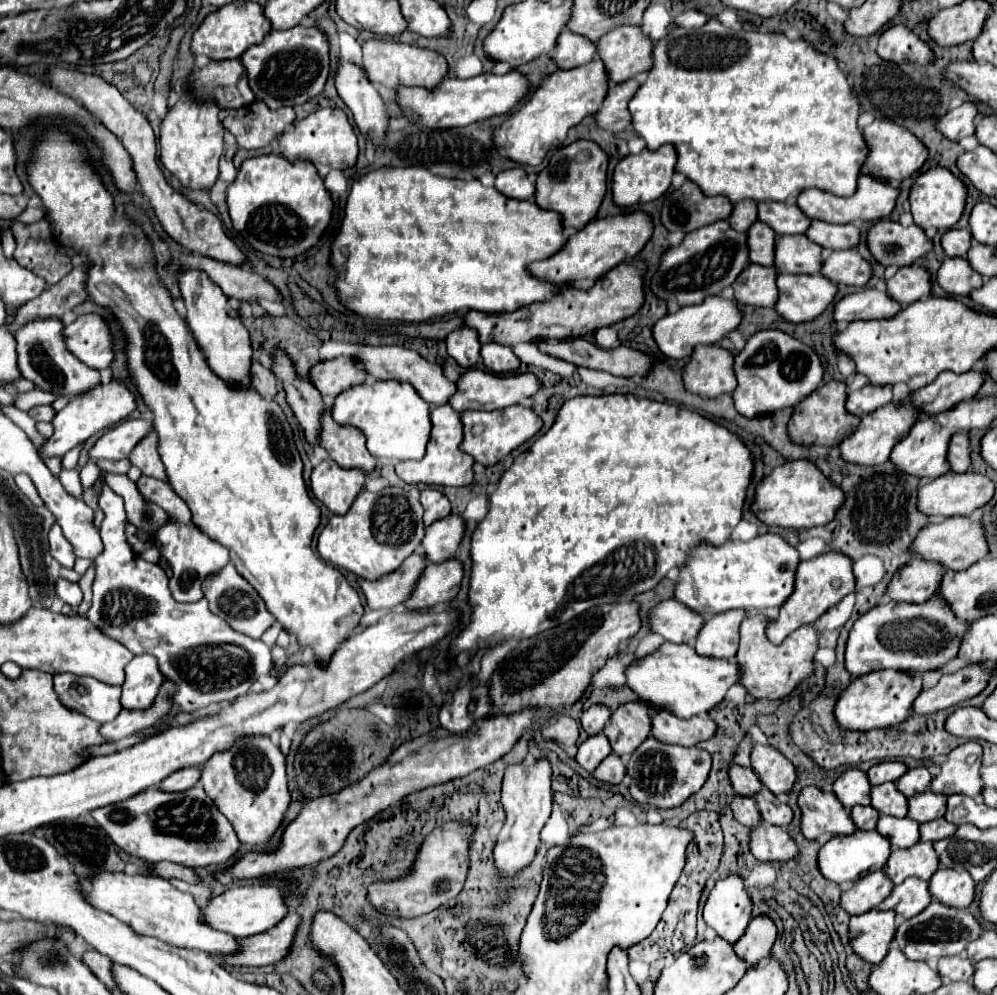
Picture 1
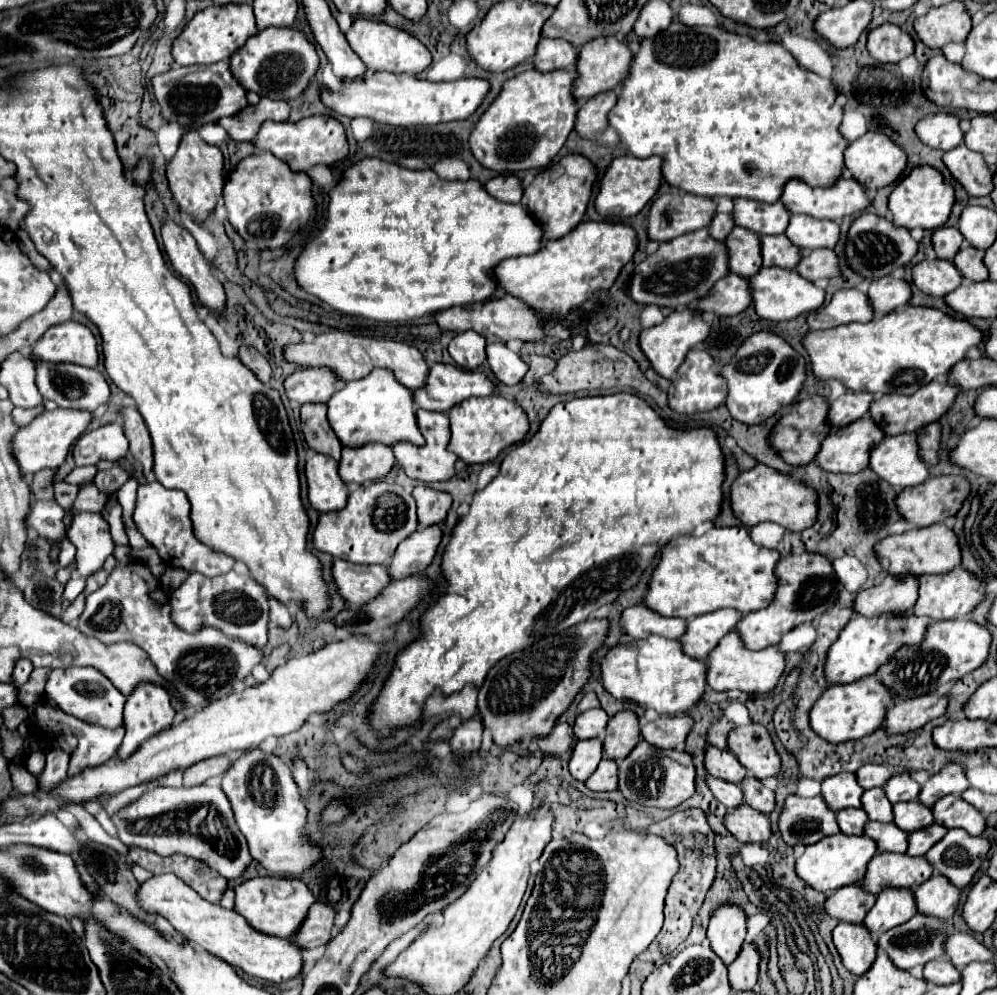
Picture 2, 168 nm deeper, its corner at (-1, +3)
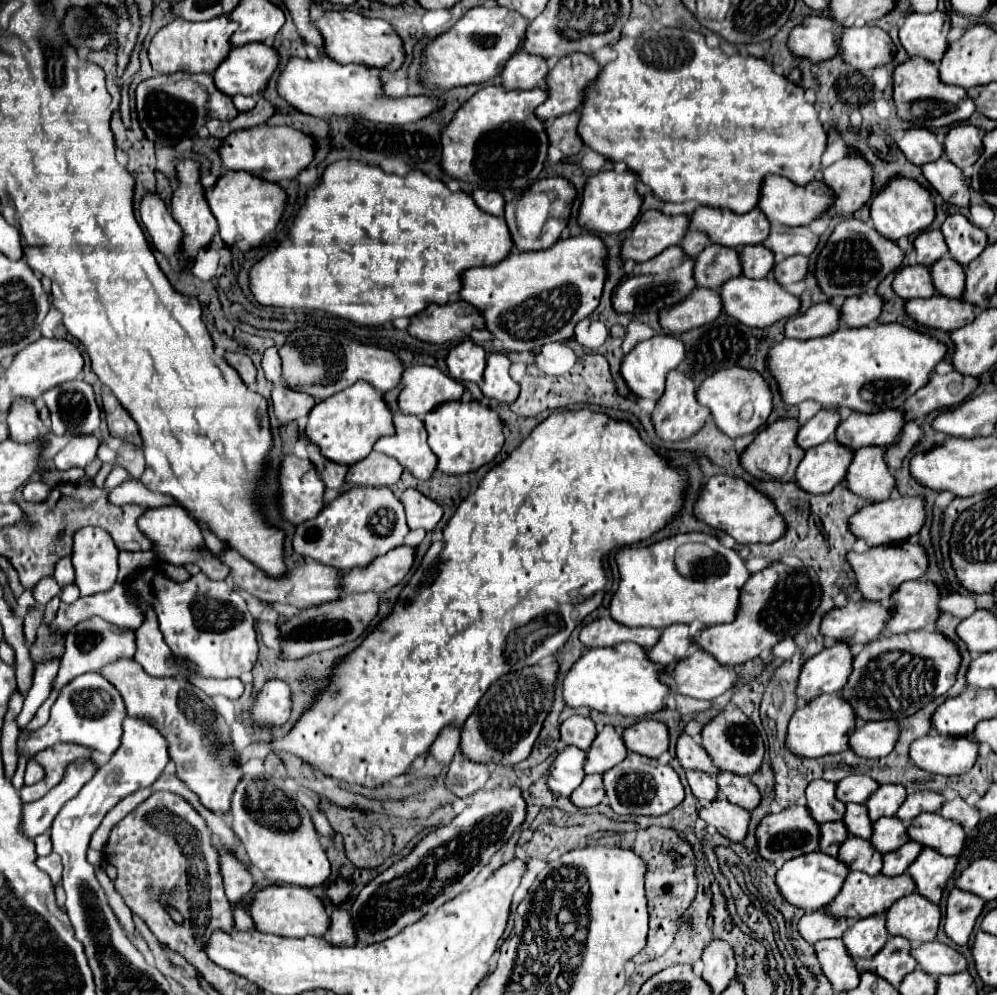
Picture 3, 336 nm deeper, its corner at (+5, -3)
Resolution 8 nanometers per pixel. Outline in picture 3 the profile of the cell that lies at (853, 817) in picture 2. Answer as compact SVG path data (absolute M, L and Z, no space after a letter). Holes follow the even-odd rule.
M829 822L821 826L821 850L825 854L837 856L841 842L845 842L845 838L849 836L849 832L845 830L843 822Z

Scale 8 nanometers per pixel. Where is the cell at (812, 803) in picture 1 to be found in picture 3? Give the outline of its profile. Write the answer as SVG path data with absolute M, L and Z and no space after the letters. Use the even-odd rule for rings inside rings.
M791 806L781 810L779 814L769 814L761 820L757 828L757 842L759 842L759 854L767 860L791 860L801 854L817 850L817 842L821 840L819 824L813 822L813 816L809 814L807 806Z

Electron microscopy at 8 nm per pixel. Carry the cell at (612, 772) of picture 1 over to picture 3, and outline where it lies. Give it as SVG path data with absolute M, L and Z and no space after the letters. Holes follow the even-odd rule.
M601 774L585 776L583 784L571 794L571 800L577 808L593 808L603 798L605 798L605 788L603 788L603 776Z

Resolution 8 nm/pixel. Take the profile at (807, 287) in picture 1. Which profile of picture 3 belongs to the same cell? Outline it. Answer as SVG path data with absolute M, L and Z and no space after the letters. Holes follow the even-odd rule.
M745 276L731 278L721 288L721 298L723 298L725 314L737 318L739 322L743 322L745 326L751 326L751 328L767 328L767 326L779 322L781 318L795 316L801 310L801 298L789 294L771 276L763 278L763 280L753 280L753 278L745 278Z

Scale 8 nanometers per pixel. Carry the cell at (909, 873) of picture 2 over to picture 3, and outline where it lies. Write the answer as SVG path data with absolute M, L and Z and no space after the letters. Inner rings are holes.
M849 872L841 892L827 906L827 910L833 916L847 916L851 920L861 920L861 918L867 918L871 914L879 914L879 912L889 910L889 906L893 906L893 902L897 902L899 898L909 896L913 892L915 892L913 878L909 878L909 874L901 874L897 878L885 878L883 874L869 876L869 874L861 874L861 872Z

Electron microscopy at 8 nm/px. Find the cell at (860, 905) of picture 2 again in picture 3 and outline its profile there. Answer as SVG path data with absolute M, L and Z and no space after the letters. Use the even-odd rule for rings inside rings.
M821 908L811 914L805 914L797 926L801 936L807 942L815 944L825 938L841 938L849 924L849 918L829 918L829 914L825 914L825 908Z

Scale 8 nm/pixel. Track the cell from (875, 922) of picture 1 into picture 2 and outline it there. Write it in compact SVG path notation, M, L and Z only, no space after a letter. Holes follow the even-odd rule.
M837 924L831 932L833 936L833 944L843 960L843 966L849 970L851 976L859 978L861 974L865 974L875 956L877 956L877 948L875 948L875 940L871 938L871 934L857 924Z

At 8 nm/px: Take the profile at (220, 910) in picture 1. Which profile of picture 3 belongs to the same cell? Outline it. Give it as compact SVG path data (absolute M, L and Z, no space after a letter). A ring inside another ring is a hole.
M273 884L257 890L249 904L249 916L259 932L289 938L305 938L305 936L321 938L329 928L329 914L325 912L323 902L315 894L311 894L311 890L299 886Z

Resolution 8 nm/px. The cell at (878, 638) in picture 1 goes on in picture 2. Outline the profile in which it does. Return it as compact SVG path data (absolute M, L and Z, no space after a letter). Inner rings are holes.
M853 616L849 624L839 634L839 640L827 650L825 660L825 680L833 684L849 684L863 676L877 672L881 664L891 658L891 652L897 652L901 644L919 644L923 632L927 630L929 620L919 620L919 616L879 616L879 620L867 620L865 616Z

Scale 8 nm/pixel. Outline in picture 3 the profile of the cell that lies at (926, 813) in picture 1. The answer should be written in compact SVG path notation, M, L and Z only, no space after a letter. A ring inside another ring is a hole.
M885 816L885 818L879 818L877 822L873 822L871 844L879 852L887 854L891 850L897 850L905 842L909 842L909 834L905 834L905 824L899 818Z

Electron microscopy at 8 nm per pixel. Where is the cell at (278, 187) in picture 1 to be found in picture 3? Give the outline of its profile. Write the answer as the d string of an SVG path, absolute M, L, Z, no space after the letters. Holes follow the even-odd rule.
M225 170L205 196L219 222L221 240L241 252L259 248L263 238L275 232L287 206L287 192L279 184L265 182L263 178L255 178L255 174L245 174L243 170Z

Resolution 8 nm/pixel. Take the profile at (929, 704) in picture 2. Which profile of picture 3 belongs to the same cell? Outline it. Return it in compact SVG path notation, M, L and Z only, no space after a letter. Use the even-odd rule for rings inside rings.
M897 720L865 722L857 726L849 738L849 744L863 758L883 758L897 744L897 734L901 734Z

